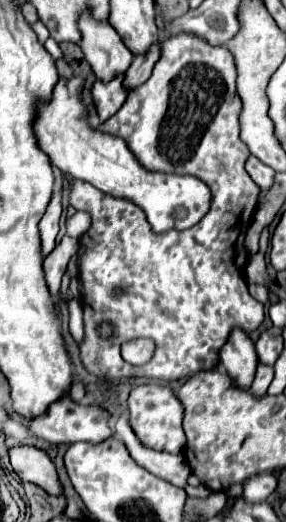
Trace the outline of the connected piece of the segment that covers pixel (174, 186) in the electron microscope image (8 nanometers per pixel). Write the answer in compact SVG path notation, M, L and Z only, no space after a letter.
M59 79L59 83L55 85L51 101L39 107L39 113L35 117L35 135L41 149L49 155L51 163L63 171L65 177L89 181L103 193L109 193L113 197L127 197L133 203L139 203L155 233L189 229L197 225L209 211L211 193L201 179L195 179L191 175L181 177L151 173L145 167L139 167L123 139L99 133L87 123L87 113L79 95L69 95L65 79Z

